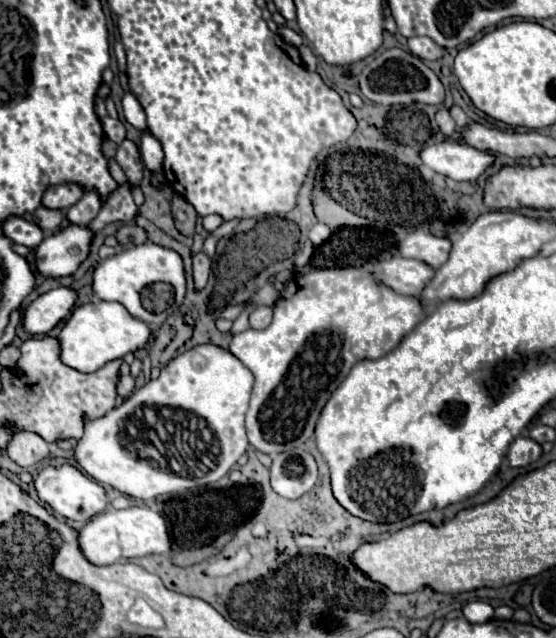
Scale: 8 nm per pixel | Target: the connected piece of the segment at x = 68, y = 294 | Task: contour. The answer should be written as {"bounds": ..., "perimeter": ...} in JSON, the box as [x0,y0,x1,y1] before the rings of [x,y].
{"bounds":[24,288,76,334],"perimeter":[[[54,288],[42,296],[38,296],[28,308],[24,316],[24,328],[30,334],[48,334],[62,322],[72,306],[76,304],[76,290],[72,288]]]}

